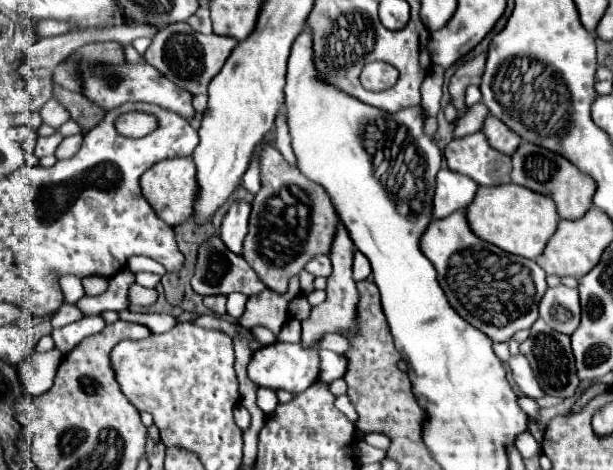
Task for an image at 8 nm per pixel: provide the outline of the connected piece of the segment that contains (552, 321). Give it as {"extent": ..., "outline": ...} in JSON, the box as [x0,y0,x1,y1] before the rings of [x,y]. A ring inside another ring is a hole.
{"extent":[539,285,581,335],"outline":[[[565,285],[547,289],[547,293],[539,303],[539,315],[551,329],[571,335],[579,327],[581,317],[579,291]]]}

